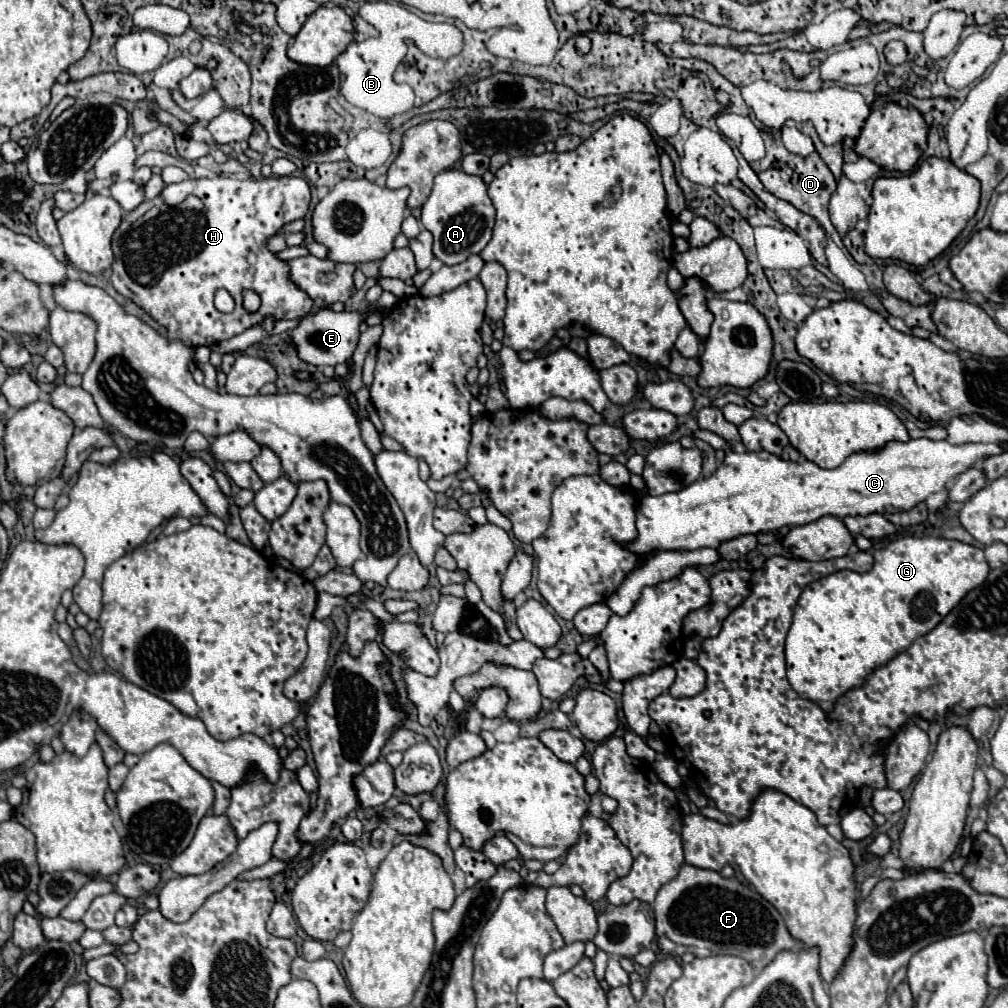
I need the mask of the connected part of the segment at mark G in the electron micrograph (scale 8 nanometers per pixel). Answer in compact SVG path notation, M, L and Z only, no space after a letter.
M902 536L898 537L898 540L894 540L894 542L890 542L886 548L874 550L874 568L870 572L858 574L858 572L852 572L852 570L840 570L840 572L834 572L830 576L824 576L824 578L812 582L812 584L808 584L804 588L802 596L798 598L798 604L796 604L796 610L794 610L794 622L792 622L792 626L788 630L788 636L786 636L786 676L788 676L790 686L802 698L808 698L808 700L816 702L818 706L822 706L822 710L830 712L834 708L834 702L836 702L838 696L842 696L850 688L860 686L872 670L884 666L890 658L894 658L896 654L904 652L916 638L920 638L926 632L930 632L970 590L978 588L986 580L988 572L990 572L990 566L988 566L988 562L984 558L982 548L964 544L960 540L944 540L944 538L934 536Z

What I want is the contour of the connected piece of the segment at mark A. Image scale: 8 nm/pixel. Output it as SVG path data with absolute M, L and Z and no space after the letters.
M452 168L452 170L440 172L434 178L432 194L428 196L428 200L422 206L422 224L434 236L434 256L440 258L444 264L448 264L448 266L460 264L470 254L480 254L486 248L488 240L492 238L494 222L496 222L496 208L492 206L490 196L488 196L488 186L484 184L484 180L480 176L472 176L472 174L466 174L464 170Z

